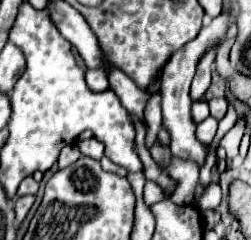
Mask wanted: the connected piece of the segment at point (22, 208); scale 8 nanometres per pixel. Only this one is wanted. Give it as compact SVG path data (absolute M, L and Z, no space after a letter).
M32 194L30 196L22 196L22 198L16 200L16 220L18 222L22 222L26 218L28 210L32 208L32 204L34 204L34 196Z

